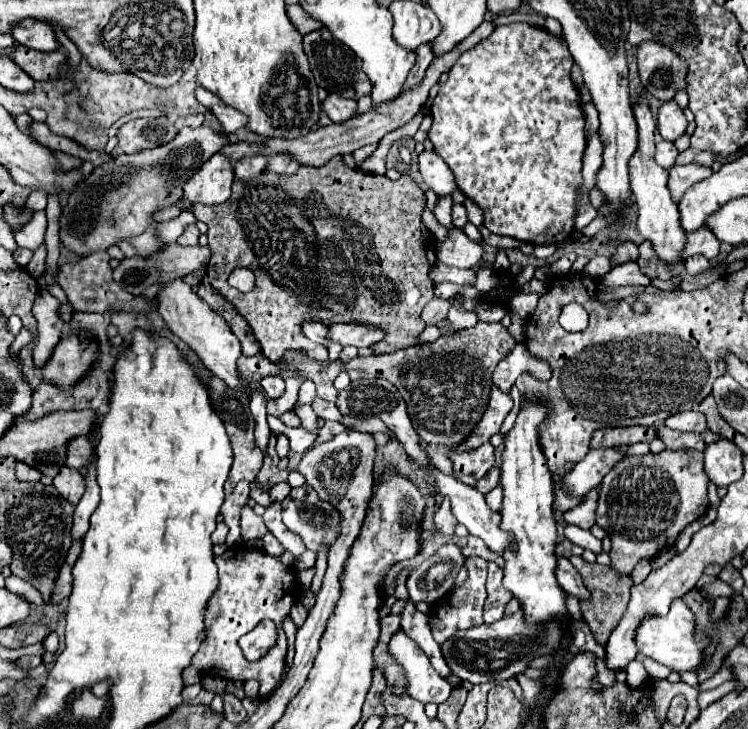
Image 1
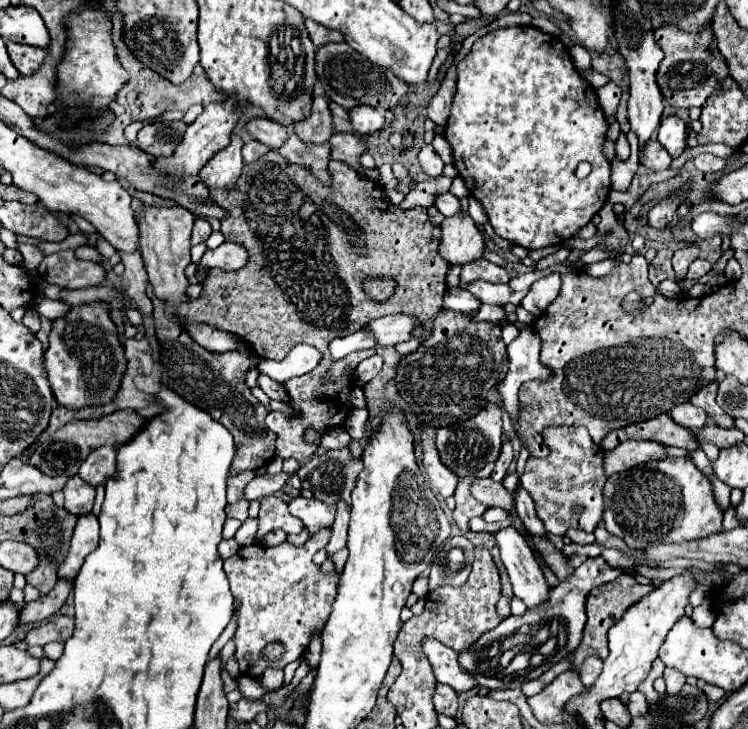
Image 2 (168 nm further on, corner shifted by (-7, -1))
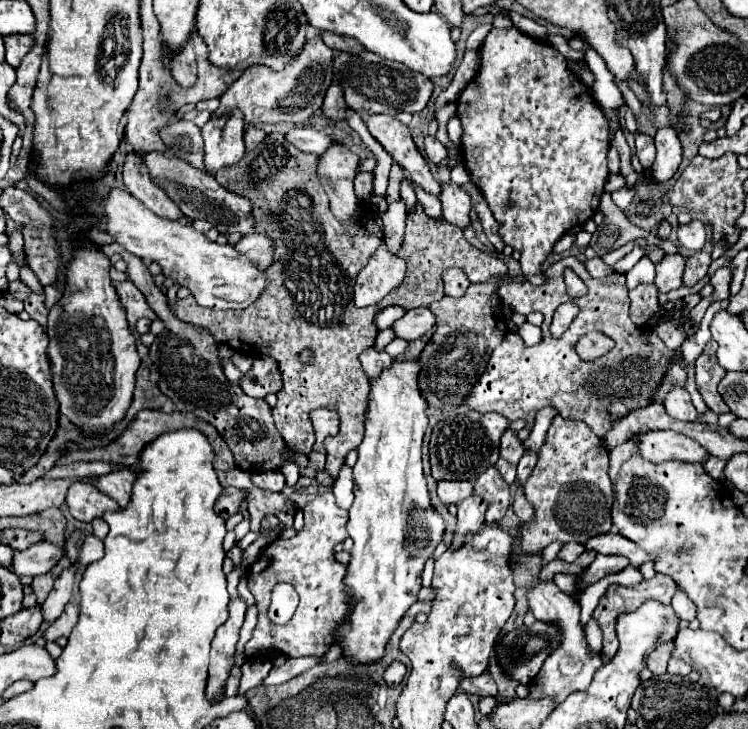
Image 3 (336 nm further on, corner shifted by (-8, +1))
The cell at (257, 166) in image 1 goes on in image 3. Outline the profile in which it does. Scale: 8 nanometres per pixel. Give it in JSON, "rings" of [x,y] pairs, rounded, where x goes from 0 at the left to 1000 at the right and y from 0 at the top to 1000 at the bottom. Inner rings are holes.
{"rings":[[[330,173],[330,178],[328,178],[328,200],[330,200],[330,206],[344,203],[352,195],[354,187],[357,187],[357,181],[352,176],[346,176],[346,173]]]}

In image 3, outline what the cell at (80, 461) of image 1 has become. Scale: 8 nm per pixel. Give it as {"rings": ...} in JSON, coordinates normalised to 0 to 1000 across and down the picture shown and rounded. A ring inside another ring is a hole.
{"rings":[[[162,642],[156,647],[148,647],[143,653],[130,653],[130,669],[159,689],[162,697],[167,697],[175,686],[178,661],[183,653],[172,642]]]}

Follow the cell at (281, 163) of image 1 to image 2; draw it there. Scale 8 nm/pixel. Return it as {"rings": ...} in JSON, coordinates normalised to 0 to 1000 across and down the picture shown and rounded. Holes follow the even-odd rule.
{"rings":[[[422,132],[412,165],[406,165],[406,170],[393,173],[393,181],[406,198],[436,198],[447,181],[444,156],[439,151],[439,134]]]}

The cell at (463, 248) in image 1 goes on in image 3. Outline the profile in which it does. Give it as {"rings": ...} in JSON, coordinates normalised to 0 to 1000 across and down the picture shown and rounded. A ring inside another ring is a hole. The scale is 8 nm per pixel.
{"rings":[[[590,250],[587,274],[592,280],[592,299],[614,313],[624,313],[630,307],[630,269],[619,261],[619,255],[608,250]]]}

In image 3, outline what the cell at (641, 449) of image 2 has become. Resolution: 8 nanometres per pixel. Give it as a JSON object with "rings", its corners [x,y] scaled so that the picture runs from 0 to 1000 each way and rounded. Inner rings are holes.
{"rings":[[[876,590],[857,595],[854,620],[860,628],[870,634],[910,631],[940,636],[948,628],[945,617],[932,604],[916,595],[905,595],[900,590]]]}

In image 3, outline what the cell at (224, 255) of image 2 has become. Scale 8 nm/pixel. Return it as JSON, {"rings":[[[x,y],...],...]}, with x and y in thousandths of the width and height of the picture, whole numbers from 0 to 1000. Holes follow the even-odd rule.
{"rings":[[[354,321],[328,324],[328,326],[317,335],[317,343],[322,343],[322,348],[333,348],[333,354],[338,354],[352,370],[357,370],[357,368],[365,362],[368,335],[365,335]]]}

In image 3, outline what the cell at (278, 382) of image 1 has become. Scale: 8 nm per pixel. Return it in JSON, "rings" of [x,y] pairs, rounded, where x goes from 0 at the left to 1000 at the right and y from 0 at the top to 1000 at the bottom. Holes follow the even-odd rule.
{"rings":[[[341,488],[336,505],[322,516],[320,529],[330,543],[354,546],[362,538],[376,535],[376,510],[365,491]]]}

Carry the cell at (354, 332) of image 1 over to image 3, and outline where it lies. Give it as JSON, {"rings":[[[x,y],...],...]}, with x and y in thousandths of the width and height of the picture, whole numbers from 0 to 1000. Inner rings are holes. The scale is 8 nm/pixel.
{"rings":[[[552,422],[525,444],[528,458],[539,466],[557,466],[582,447],[582,433],[574,422]]]}

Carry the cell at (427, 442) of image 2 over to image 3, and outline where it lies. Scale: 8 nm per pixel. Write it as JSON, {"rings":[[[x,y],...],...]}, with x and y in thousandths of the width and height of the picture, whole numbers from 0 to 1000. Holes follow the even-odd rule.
{"rings":[[[587,661],[584,680],[595,694],[614,691],[622,683],[632,680],[632,661]]]}

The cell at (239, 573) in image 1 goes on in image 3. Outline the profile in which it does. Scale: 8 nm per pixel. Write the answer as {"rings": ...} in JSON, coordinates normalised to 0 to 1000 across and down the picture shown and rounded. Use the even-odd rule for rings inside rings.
{"rings":[[[426,675],[405,697],[405,702],[408,722],[397,730],[397,735],[389,741],[365,741],[352,754],[344,774],[330,782],[333,809],[341,818],[341,829],[346,834],[344,861],[338,864],[338,875],[328,883],[328,897],[333,903],[352,900],[365,892],[373,892],[386,903],[432,900],[448,881],[448,864],[461,853],[467,840],[472,815],[459,798],[464,776],[448,768],[448,749],[467,735],[461,724],[464,700],[448,691],[448,680],[443,675]],[[370,798],[389,798],[400,815],[400,831],[381,859],[365,859],[354,842],[360,834],[360,815]]]}

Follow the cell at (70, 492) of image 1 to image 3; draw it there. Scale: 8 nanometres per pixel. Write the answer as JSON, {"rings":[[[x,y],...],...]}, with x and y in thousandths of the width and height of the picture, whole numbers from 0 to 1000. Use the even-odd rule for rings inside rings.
{"rings":[[[103,661],[103,667],[92,669],[90,694],[100,713],[116,716],[116,719],[122,719],[127,711],[138,711],[138,705],[146,700],[148,702],[162,700],[151,683],[132,675],[127,667],[108,664],[108,661]]]}

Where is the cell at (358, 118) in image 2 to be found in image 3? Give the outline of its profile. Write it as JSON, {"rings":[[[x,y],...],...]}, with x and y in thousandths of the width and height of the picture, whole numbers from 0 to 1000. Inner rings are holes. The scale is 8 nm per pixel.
{"rings":[[[501,156],[491,165],[491,176],[499,189],[523,211],[523,217],[544,233],[547,244],[557,252],[563,252],[574,266],[587,266],[590,252],[576,241],[574,225],[557,206],[547,176],[536,170],[531,162],[520,162],[512,156]]]}

